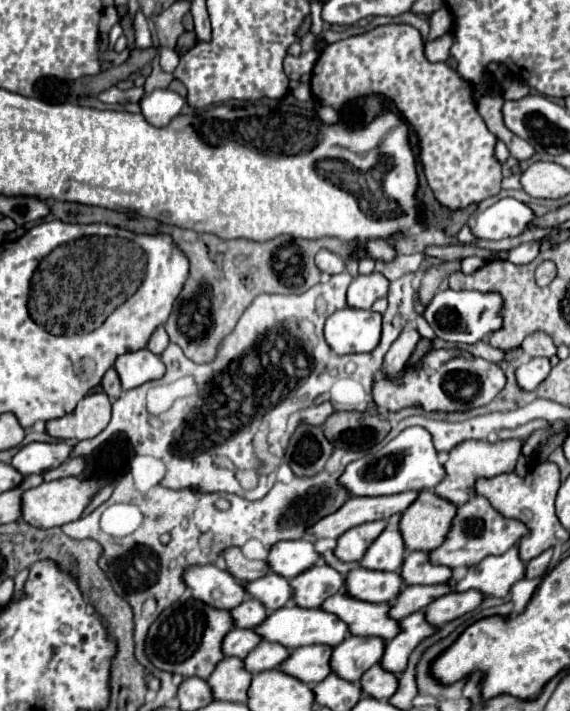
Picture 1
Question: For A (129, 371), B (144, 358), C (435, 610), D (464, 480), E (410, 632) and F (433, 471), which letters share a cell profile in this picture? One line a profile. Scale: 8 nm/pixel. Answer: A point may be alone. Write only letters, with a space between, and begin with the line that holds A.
A B
C
D
E
F

